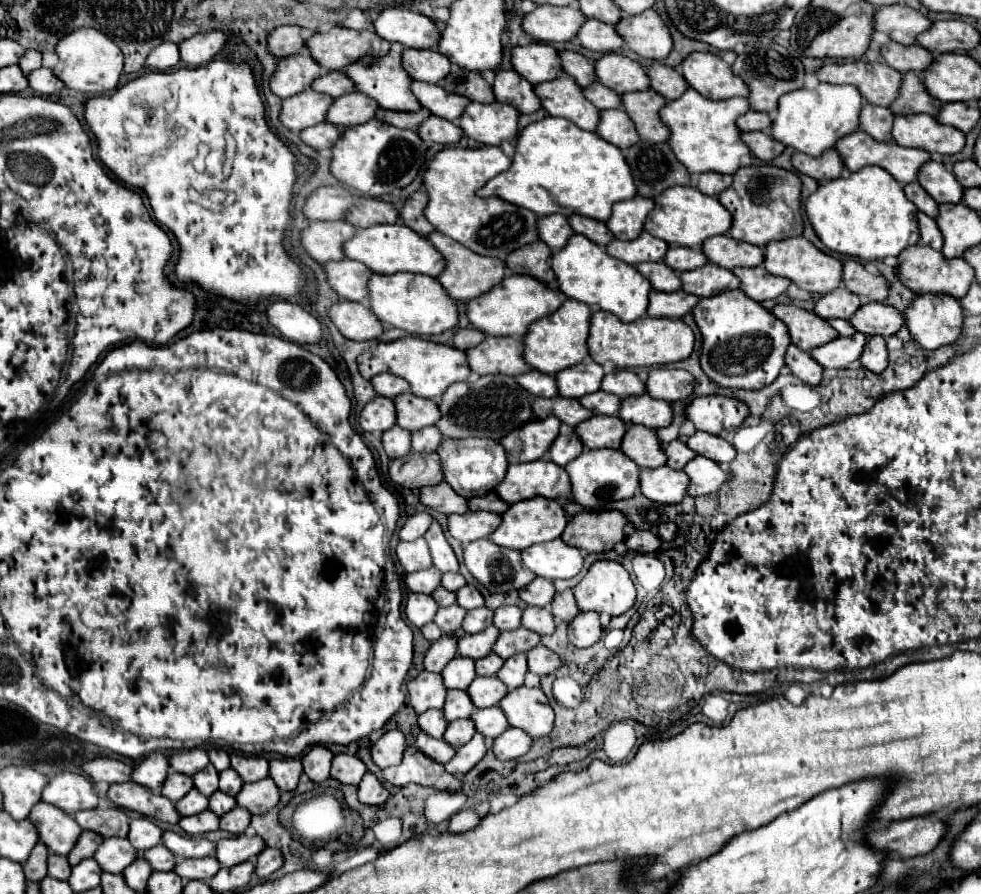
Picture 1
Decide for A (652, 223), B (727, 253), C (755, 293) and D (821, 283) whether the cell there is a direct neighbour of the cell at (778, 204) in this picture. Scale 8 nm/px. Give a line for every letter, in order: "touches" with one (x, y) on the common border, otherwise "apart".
A: touches (728, 211)
B: touches (745, 241)
C: apart
D: touches (780, 240)

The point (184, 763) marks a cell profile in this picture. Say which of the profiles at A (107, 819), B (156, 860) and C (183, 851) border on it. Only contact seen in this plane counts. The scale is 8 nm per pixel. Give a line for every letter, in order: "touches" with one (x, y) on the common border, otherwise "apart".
A: apart
B: apart
C: apart

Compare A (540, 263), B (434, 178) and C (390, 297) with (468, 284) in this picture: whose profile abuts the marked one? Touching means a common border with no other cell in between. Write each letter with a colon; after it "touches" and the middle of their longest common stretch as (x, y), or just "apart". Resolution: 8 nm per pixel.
A: touches (504, 265)
B: touches (467, 248)
C: touches (444, 290)

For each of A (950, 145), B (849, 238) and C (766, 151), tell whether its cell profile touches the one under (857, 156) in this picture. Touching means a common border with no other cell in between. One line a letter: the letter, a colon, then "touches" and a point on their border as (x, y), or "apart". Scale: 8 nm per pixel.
A: touches (910, 147)
B: touches (882, 169)
C: apart

